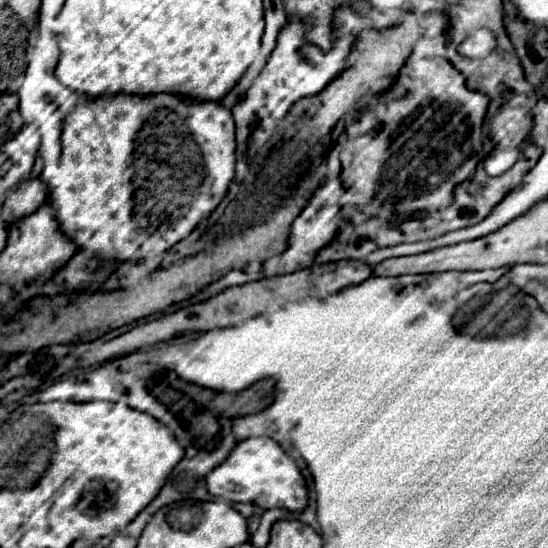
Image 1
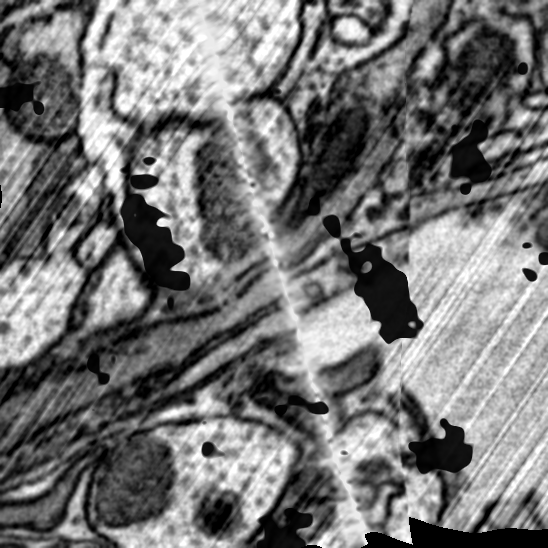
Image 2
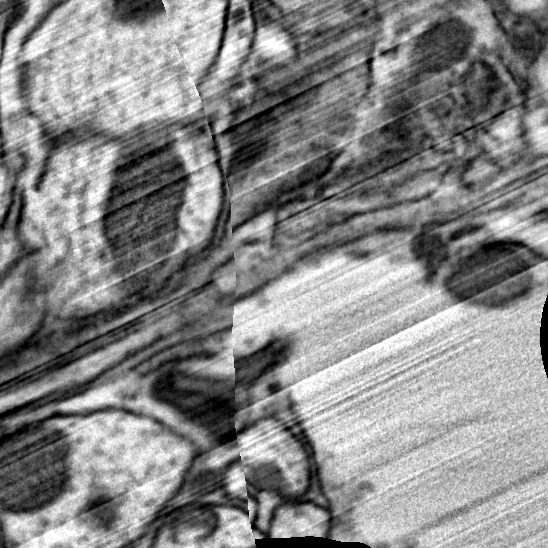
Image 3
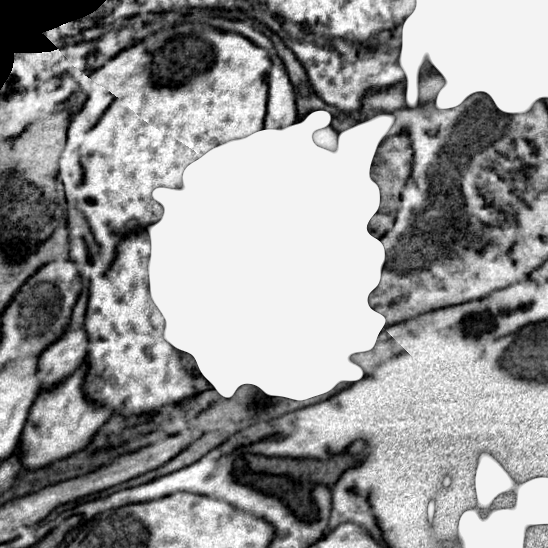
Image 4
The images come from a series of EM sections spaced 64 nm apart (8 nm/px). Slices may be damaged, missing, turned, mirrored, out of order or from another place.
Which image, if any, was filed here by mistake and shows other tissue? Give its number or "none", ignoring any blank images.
none

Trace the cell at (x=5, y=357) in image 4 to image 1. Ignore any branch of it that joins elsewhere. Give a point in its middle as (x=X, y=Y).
(x=14, y=163)

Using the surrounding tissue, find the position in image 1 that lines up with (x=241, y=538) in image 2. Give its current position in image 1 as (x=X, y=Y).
(x=116, y=525)

